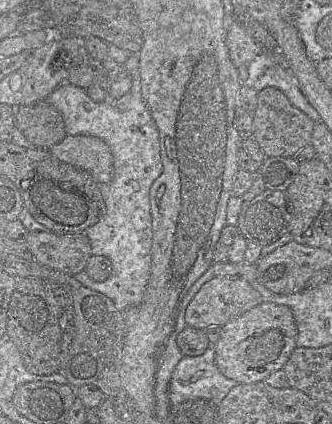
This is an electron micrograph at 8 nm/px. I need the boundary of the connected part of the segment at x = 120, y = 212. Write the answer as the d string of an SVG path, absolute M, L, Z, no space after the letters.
M132 54L124 63L123 69L131 76L132 85L129 92L116 101L108 96L104 102L94 102L85 89L70 83L61 83L45 99L62 114L65 131L68 135L96 136L108 145L112 153L114 165L112 180L100 184L101 194L106 206L105 213L97 224L84 231L90 240L92 255L103 255L111 260L111 275L107 280L98 282L93 280L86 270L83 270L75 277L88 288L110 297L121 311L141 303L150 278L153 242L150 188L163 171L159 130L142 96L138 54Z

